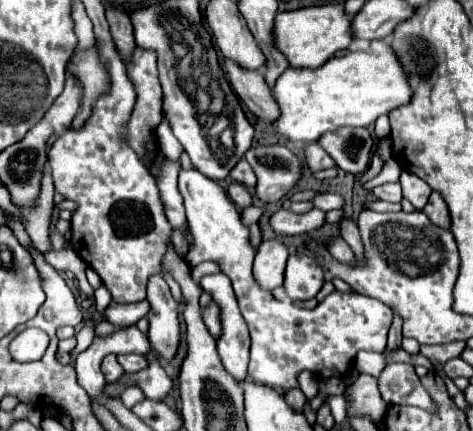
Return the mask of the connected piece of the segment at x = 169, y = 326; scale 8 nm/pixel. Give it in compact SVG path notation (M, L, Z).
M160 275L148 281L148 343L150 351L170 361L180 345L180 319L178 303L172 299L170 287Z

